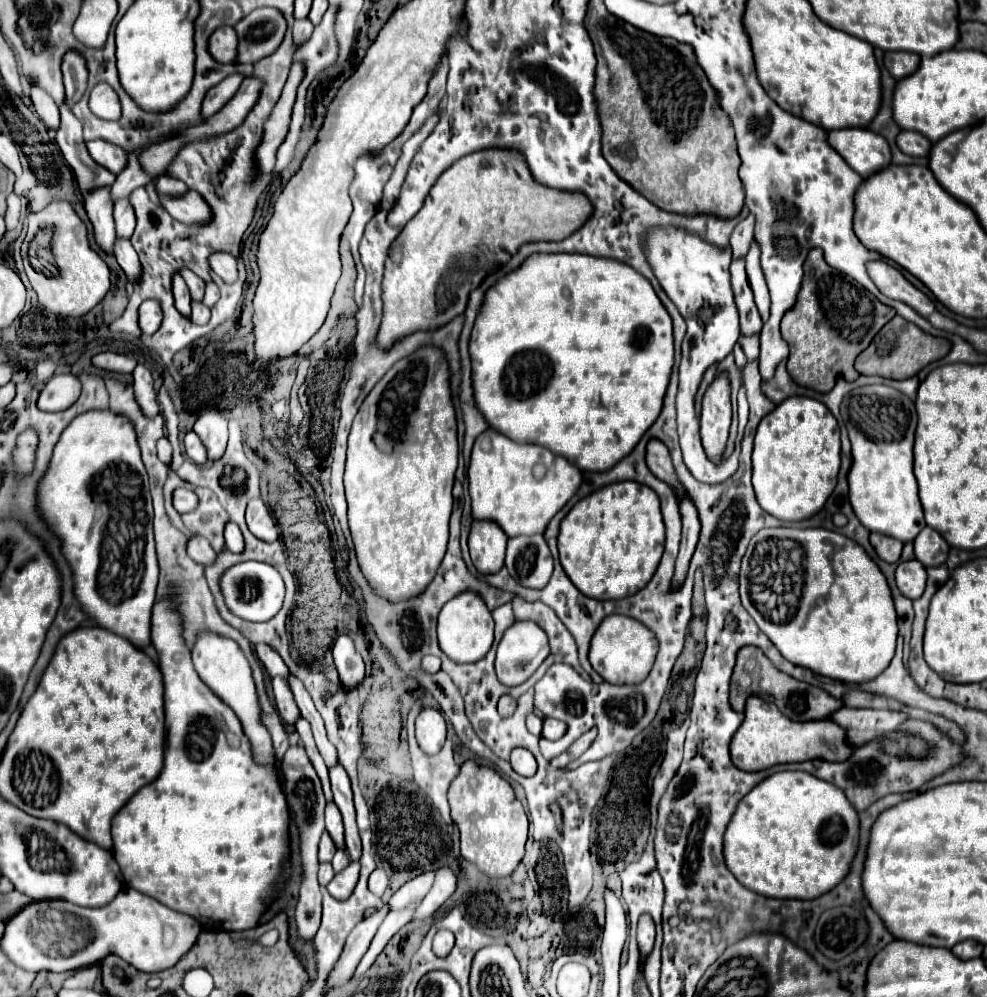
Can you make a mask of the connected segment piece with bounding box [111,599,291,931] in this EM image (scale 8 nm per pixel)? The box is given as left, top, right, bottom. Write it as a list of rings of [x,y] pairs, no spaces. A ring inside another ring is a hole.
[[[161,599],[153,605],[151,641],[159,655],[165,685],[165,763],[161,775],[137,791],[113,817],[111,837],[115,859],[123,877],[127,877],[127,887],[193,917],[205,929],[253,929],[269,909],[275,885],[283,875],[283,863],[291,855],[289,807],[275,773],[277,769],[255,763],[251,741],[239,717],[199,679],[191,663],[191,651],[183,639],[183,617],[173,599]]]

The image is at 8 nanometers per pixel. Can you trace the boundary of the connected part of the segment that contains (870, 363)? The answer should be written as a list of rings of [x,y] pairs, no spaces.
[[[895,315],[871,341],[871,345],[857,357],[855,369],[861,375],[879,375],[879,377],[891,377],[891,379],[909,379],[917,375],[923,367],[927,367],[933,361],[943,359],[951,349],[951,343],[943,337],[933,337],[923,333],[917,325],[905,321],[903,317]]]

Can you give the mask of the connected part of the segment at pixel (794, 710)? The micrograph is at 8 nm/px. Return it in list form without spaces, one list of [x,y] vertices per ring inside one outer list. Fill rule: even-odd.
[[[745,645],[739,649],[737,653],[737,663],[735,663],[735,669],[733,669],[733,675],[731,675],[731,691],[729,691],[729,703],[731,707],[737,711],[737,713],[743,713],[745,709],[745,699],[749,695],[759,695],[763,697],[765,701],[773,701],[779,711],[793,719],[793,721],[813,721],[813,719],[827,719],[833,711],[837,711],[843,703],[835,697],[831,697],[829,693],[825,693],[823,689],[819,687],[813,687],[805,681],[797,681],[793,679],[791,675],[787,673],[781,673],[763,653],[759,647],[753,647],[753,645]]]

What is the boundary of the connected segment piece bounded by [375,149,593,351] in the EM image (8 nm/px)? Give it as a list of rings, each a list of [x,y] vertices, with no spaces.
[[[485,149],[485,151],[477,151],[477,153],[471,153],[459,161],[455,161],[439,179],[437,183],[431,187],[423,207],[419,209],[419,213],[403,227],[403,231],[399,233],[399,237],[391,243],[389,247],[389,257],[385,261],[385,277],[383,277],[383,319],[381,319],[381,327],[379,327],[379,333],[375,337],[375,343],[381,351],[389,351],[399,339],[407,337],[407,335],[413,335],[415,331],[435,331],[443,325],[447,325],[451,319],[455,319],[457,315],[465,313],[465,307],[467,307],[467,299],[469,299],[469,293],[479,287],[479,283],[499,267],[501,259],[505,257],[505,263],[517,253],[517,249],[527,243],[527,241],[559,241],[559,239],[565,239],[567,235],[571,235],[575,229],[579,229],[583,225],[583,221],[587,221],[587,217],[591,215],[593,207],[589,203],[589,199],[583,195],[583,193],[563,193],[563,191],[557,191],[557,189],[551,189],[551,187],[543,187],[539,183],[533,181],[529,169],[527,169],[527,163],[523,159],[523,155],[519,155],[517,151],[507,151],[507,149]]]

